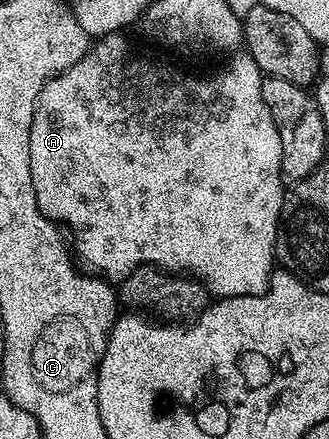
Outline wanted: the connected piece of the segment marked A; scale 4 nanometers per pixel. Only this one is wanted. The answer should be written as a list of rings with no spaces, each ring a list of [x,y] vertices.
[[[121,32],[101,35],[90,45],[83,60],[62,74],[55,75],[39,92],[29,137],[31,180],[39,208],[46,218],[67,231],[80,265],[110,284],[120,284],[140,266],[159,266],[174,274],[197,279],[209,289],[210,295],[218,299],[263,294],[269,286],[269,277],[275,273],[277,225],[281,222],[281,204],[287,194],[284,189],[281,191],[283,144],[279,140],[279,128],[275,120],[271,120],[267,104],[263,104],[263,75],[260,68],[250,54],[241,52],[233,56],[238,58],[231,59],[214,74],[184,74],[173,66],[160,66],[157,62],[148,62],[133,54],[125,36]]]

